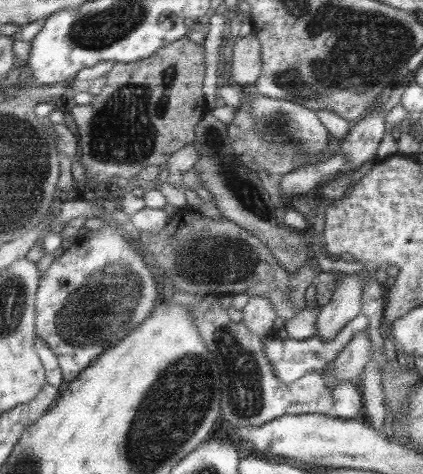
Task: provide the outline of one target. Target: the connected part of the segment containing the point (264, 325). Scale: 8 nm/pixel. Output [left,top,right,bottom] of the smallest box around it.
[240,296,276,337]

